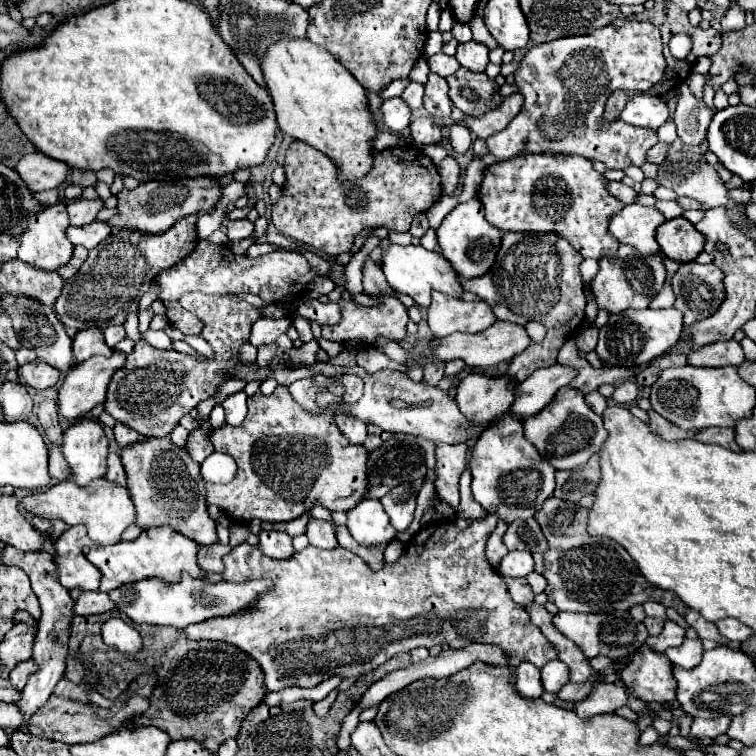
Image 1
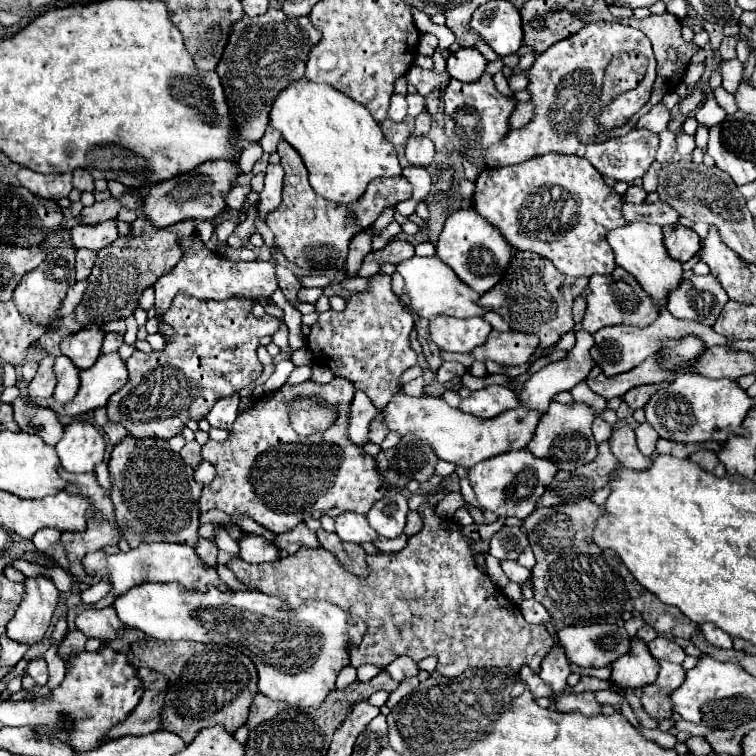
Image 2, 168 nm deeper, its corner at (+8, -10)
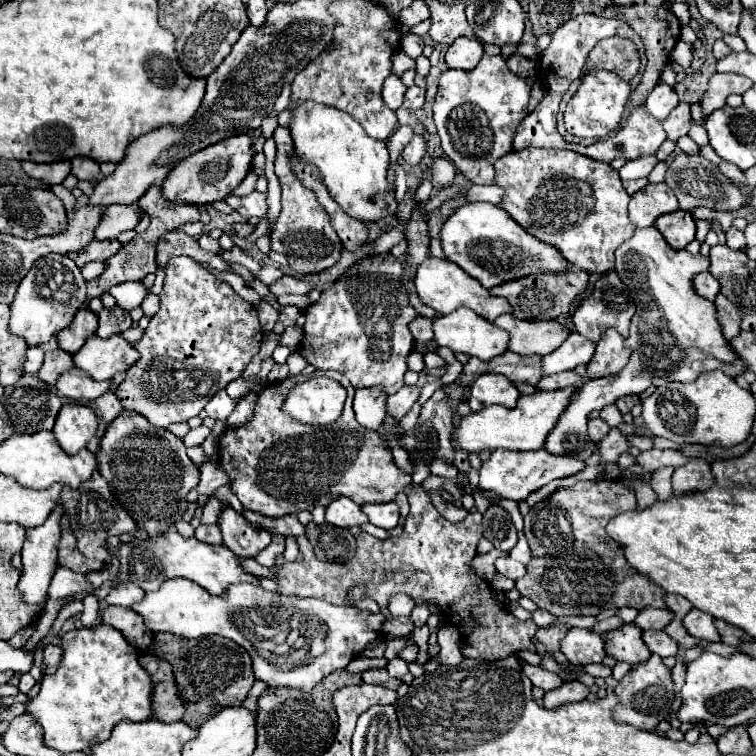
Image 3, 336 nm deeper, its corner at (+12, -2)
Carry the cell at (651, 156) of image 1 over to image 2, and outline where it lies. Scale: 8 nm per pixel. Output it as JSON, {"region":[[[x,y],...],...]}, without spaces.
{"region":[[[666,129],[664,133],[660,133],[660,149],[656,155],[658,163],[668,163],[676,153],[676,133]]]}

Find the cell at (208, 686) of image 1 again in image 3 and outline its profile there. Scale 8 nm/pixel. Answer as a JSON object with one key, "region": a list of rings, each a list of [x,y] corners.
{"region":[[[166,635],[164,643],[156,643],[156,649],[148,647],[146,651],[160,659],[166,659],[172,665],[178,697],[184,701],[186,707],[182,721],[192,729],[198,729],[206,719],[210,719],[216,705],[240,707],[246,699],[246,693],[254,685],[250,655],[244,647],[224,637],[202,637],[190,641]]]}

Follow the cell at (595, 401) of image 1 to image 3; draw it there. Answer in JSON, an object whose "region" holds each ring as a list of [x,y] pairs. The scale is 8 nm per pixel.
{"region":[[[600,417],[590,419],[590,423],[588,423],[588,433],[590,433],[590,439],[592,439],[592,441],[598,443],[608,431],[610,431],[610,427],[608,427],[608,423],[604,423],[604,419],[600,419]]]}

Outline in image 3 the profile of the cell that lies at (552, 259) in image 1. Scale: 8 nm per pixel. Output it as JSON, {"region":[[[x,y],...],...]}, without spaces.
{"region":[[[562,271],[562,273],[540,273],[526,275],[520,279],[506,281],[498,287],[492,287],[490,293],[498,297],[506,297],[512,305],[512,315],[524,321],[552,321],[558,317],[566,317],[574,297],[588,285],[588,273],[584,271]]]}

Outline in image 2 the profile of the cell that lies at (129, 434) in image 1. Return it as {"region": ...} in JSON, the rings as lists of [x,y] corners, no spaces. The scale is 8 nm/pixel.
{"region":[[[106,421],[106,423],[102,425],[102,429],[104,429],[104,433],[108,435],[108,439],[110,439],[112,445],[120,443],[120,441],[128,435],[128,431],[126,431],[120,423],[112,423],[112,421]]]}

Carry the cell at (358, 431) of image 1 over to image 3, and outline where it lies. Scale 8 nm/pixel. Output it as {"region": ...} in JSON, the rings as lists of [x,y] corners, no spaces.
{"region":[[[370,387],[370,389],[356,389],[354,397],[354,413],[356,421],[366,427],[366,429],[378,429],[386,417],[384,401],[386,393],[380,391],[380,387]]]}

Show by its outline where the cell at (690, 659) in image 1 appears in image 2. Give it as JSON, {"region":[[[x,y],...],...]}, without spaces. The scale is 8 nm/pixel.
{"region":[[[660,661],[660,673],[658,679],[642,689],[642,709],[652,717],[652,719],[670,719],[672,711],[672,701],[670,695],[682,685],[686,677],[686,671],[682,669],[682,665],[676,663],[668,663],[668,661]]]}

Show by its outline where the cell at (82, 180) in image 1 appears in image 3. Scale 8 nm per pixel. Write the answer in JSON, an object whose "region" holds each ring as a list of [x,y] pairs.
{"region":[[[80,157],[72,159],[72,171],[70,173],[74,177],[78,177],[80,181],[92,181],[98,175],[98,171],[100,171],[100,165],[92,163],[92,159],[80,159]]]}

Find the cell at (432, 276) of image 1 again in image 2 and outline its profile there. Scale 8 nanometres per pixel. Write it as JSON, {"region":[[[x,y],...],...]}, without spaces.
{"region":[[[412,257],[402,263],[398,263],[398,273],[406,281],[408,297],[410,297],[410,311],[414,315],[434,319],[436,315],[452,315],[452,317],[482,317],[488,313],[488,307],[480,307],[478,299],[480,295],[462,283],[456,273],[444,265],[438,257]]]}

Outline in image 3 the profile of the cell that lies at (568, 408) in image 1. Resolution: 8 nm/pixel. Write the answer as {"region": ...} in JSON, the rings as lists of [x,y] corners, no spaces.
{"region":[[[656,227],[636,229],[634,235],[616,249],[616,271],[636,303],[636,315],[632,317],[628,335],[632,355],[620,373],[592,379],[570,397],[566,411],[546,437],[544,449],[548,453],[586,461],[596,447],[588,435],[588,415],[594,409],[614,403],[618,397],[632,393],[640,395],[650,385],[662,385],[668,381],[692,381],[706,371],[720,369],[730,377],[744,371],[744,363],[720,335],[714,303],[708,303],[694,293],[692,277],[704,269],[708,269],[708,259],[672,249]]]}

